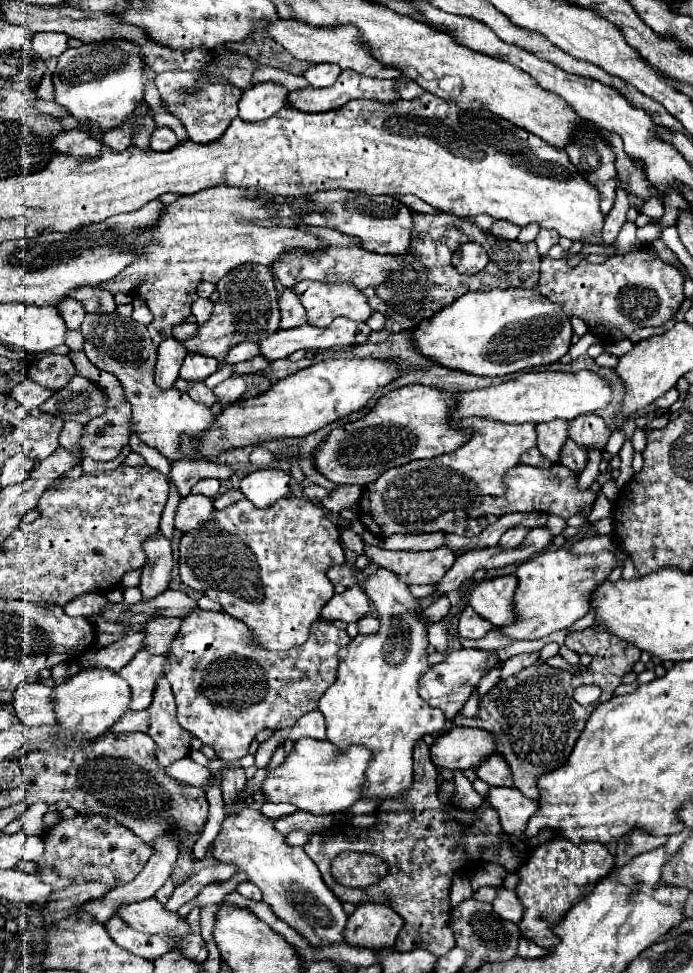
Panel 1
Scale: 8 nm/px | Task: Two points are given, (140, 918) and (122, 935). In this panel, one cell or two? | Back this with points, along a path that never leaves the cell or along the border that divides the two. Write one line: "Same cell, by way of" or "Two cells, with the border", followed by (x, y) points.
Two cells, with the border (116, 915), (122, 917), (127, 925), (132, 926), (138, 932), (169, 937), (174, 942), (175, 949)

